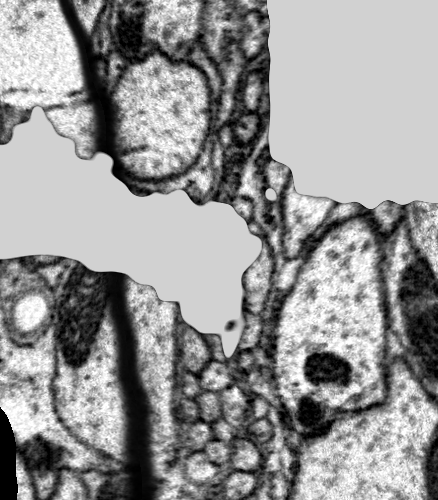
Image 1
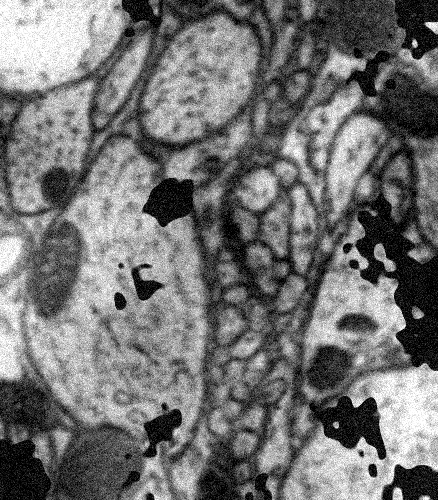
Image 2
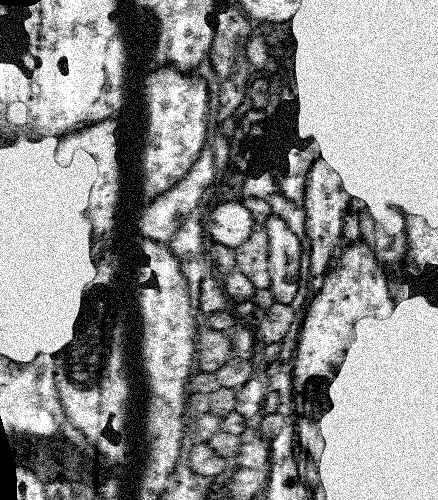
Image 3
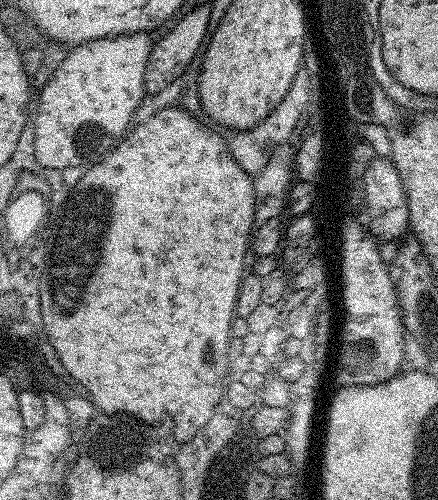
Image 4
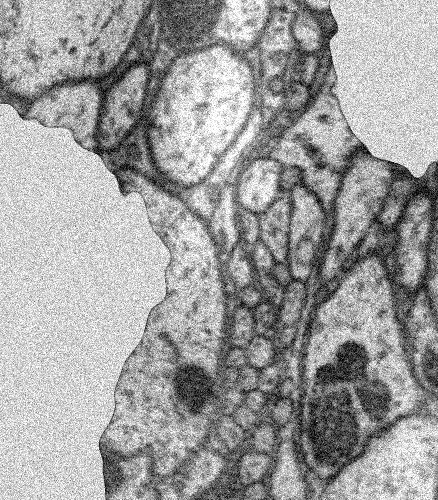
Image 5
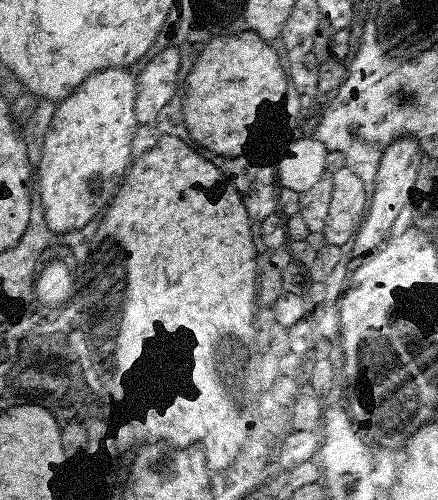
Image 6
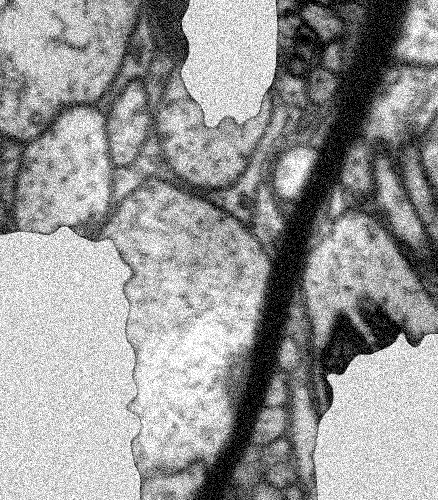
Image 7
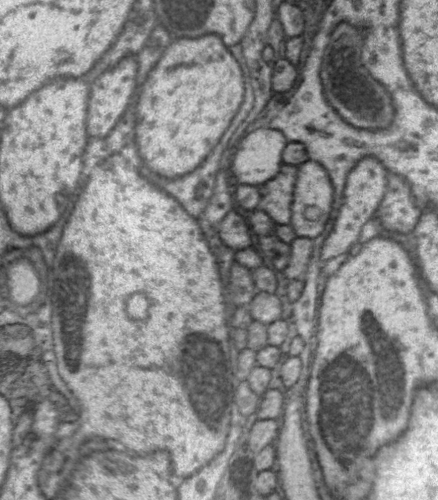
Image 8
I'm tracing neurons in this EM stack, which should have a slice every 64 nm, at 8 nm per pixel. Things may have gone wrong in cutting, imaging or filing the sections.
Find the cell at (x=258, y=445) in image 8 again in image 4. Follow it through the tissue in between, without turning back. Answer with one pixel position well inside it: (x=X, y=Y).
(x=271, y=419)

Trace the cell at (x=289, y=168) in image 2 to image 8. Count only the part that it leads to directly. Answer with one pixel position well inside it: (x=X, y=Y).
(x=295, y=155)

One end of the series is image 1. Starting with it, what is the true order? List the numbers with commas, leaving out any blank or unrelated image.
1, 2, 3, 4, 5, 6, 7, 8

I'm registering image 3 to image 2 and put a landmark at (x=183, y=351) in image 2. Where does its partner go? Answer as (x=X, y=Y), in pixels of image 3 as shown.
(x=160, y=377)

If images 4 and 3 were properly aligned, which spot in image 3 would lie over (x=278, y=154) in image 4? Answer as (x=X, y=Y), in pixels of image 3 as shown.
(x=185, y=226)

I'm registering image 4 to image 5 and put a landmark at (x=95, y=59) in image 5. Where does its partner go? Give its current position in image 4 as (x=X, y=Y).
(x=141, y=20)

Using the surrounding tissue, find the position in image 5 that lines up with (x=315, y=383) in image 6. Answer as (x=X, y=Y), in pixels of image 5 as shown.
(x=275, y=418)

